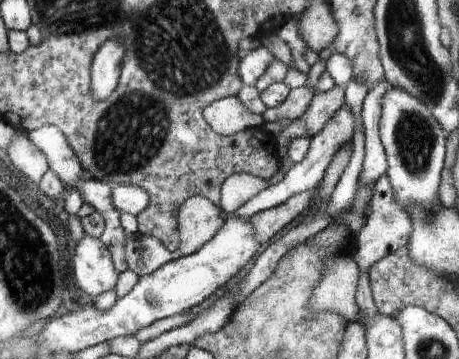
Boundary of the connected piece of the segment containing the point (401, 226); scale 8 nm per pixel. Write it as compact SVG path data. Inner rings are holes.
M384 174L375 182L364 226L358 231L353 246L347 253L356 262L359 272L369 274L370 268L381 258L393 252L398 252L400 248L404 248L409 243L411 230L412 221L410 216L398 206L396 198L394 198L394 192L392 192L392 186L390 186L390 180Z

